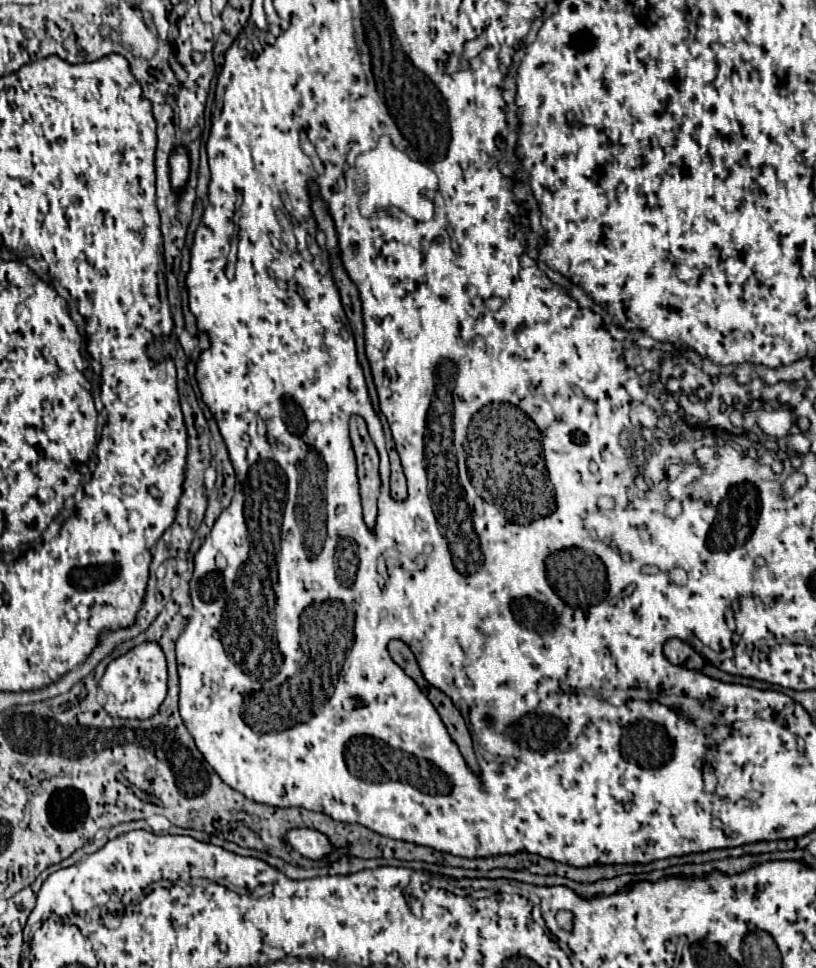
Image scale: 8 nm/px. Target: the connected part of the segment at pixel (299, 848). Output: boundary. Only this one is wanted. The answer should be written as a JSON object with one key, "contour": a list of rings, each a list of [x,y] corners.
{"contour":[[[291,829],[285,841],[303,857],[309,857],[309,859],[321,859],[333,849],[327,837],[311,829]]]}

